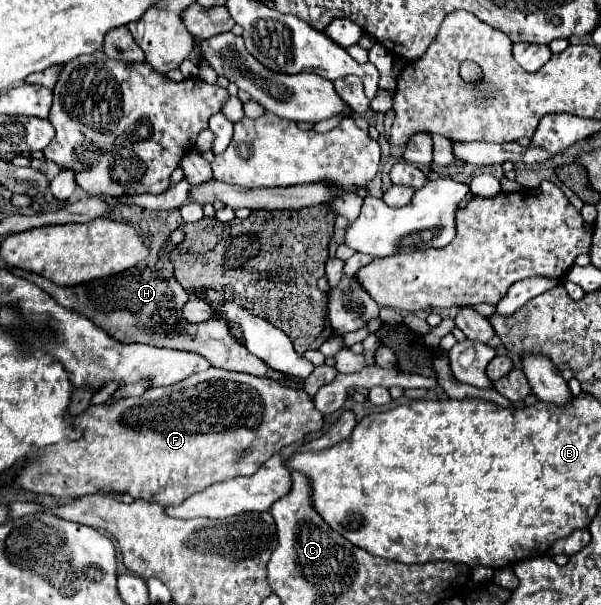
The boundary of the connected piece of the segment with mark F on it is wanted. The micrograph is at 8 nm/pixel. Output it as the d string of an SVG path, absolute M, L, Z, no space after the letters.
M208 368L202 374L194 374L178 384L170 384L170 386L158 386L154 390L144 392L138 398L120 398L116 402L110 404L100 404L100 406L90 406L84 414L80 414L78 418L70 418L72 424L82 428L82 438L80 440L72 440L72 442L58 442L50 448L38 450L30 456L38 456L36 460L32 460L16 478L16 482L36 494L50 494L56 498L68 498L68 494L76 494L76 492L84 492L84 494L92 494L92 492L102 492L102 494L158 494L158 500L186 500L196 492L202 492L204 488L216 484L216 482L224 482L236 476L252 476L274 452L282 450L284 446L298 442L304 438L304 434L316 432L320 430L320 412L316 410L312 398L304 392L304 390L294 390L294 388L286 388L282 386L278 380L270 380L270 378L260 378L260 376L252 376L246 372L232 372L232 370L224 370L224 368Z

